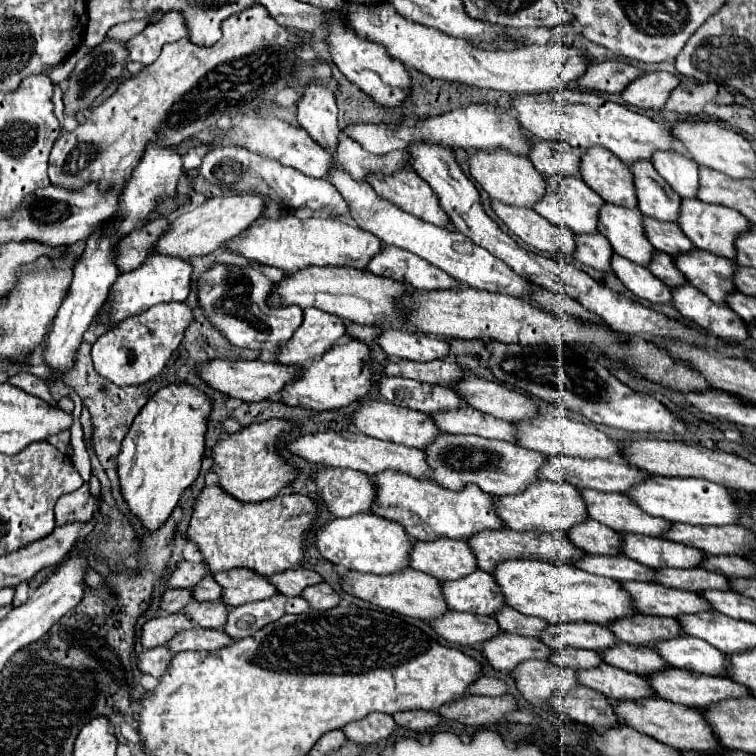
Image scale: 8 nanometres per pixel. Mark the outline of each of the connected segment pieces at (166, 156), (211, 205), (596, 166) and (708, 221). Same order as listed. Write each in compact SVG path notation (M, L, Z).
M149 141L143 159L135 167L131 179L123 187L123 193L119 195L119 211L113 219L103 223L85 243L83 253L75 261L73 269L73 281L69 287L69 293L65 295L57 317L53 321L53 329L47 337L47 349L45 349L45 363L59 375L65 373L67 367L75 361L75 351L81 343L81 333L91 325L93 317L97 317L99 309L107 301L113 283L121 275L119 267L115 265L119 257L119 241L129 235L135 229L145 227L151 221L151 215L157 209L157 203L165 197L175 197L177 181L183 173L183 157L177 147L161 147L155 141Z
M223 195L223 197L213 197L207 199L201 207L195 207L183 215L179 215L177 219L171 217L171 225L169 231L163 233L163 237L159 239L159 247L157 253L165 253L165 255L175 255L175 257L195 257L195 255L207 255L213 249L217 249L221 243L233 239L237 233L241 233L243 229L247 229L247 225L251 225L259 215L263 213L263 201L257 195Z
M603 147L589 149L581 155L581 177L607 203L637 209L635 181L627 163Z
M683 199L683 213L679 215L679 227L697 245L697 249L715 253L725 259L735 259L737 257L735 241L739 235L743 235L751 229L751 223L747 221L747 217L743 217L741 213L737 213L731 207L703 203L699 199Z

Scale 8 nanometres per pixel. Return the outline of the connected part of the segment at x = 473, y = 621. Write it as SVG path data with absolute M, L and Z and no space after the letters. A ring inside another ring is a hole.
M459 611L445 613L443 617L431 621L431 627L443 639L457 645L469 645L469 647L483 645L491 637L497 637L499 633L503 633L495 617L471 615L471 613L459 613Z

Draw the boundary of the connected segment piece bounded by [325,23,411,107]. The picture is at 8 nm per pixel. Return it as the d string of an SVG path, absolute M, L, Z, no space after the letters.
M337 23L335 27L329 27L325 41L329 43L333 63L341 69L341 73L349 81L353 81L361 91L371 95L377 103L381 103L385 107L397 107L407 97L409 81L411 81L409 73L407 73L405 65L401 61L389 57L383 47L379 47L375 43L369 43L367 39L351 33L341 23Z

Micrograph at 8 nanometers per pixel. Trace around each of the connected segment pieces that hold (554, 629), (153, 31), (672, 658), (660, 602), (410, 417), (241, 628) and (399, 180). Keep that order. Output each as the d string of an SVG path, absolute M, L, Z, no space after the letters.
M591 623L547 625L547 629L539 639L547 645L553 645L553 649L577 647L591 651L605 651L619 643L611 629L603 629L603 625L591 625Z
M171 9L165 13L157 23L147 25L139 35L127 41L127 47L131 47L131 61L139 61L143 65L151 65L165 43L183 39L189 35L185 15L177 9Z
M679 637L653 645L655 651L671 665L705 675L725 675L729 661L727 655L703 639Z
M621 581L623 587L635 597L639 613L657 615L657 617L681 617L695 615L701 611L713 611L711 603L705 597L689 591L679 591L659 583L639 583L639 581Z
M385 401L361 403L359 411L353 415L353 425L357 427L357 431L361 431L365 435L385 439L391 443L399 443L405 447L415 447L415 449L425 449L427 445L431 445L441 435L441 429L437 427L437 423L433 421L431 415L427 415L423 411L391 405Z
M277 593L263 601L253 601L241 607L233 607L229 611L229 621L223 627L223 631L233 639L251 637L267 623L273 623L287 613L309 613L309 609L311 605L303 597L287 597Z
M407 169L407 173L399 173L399 177L371 177L369 185L379 197L391 201L421 221L451 227L451 219L443 211L439 197L415 171Z

